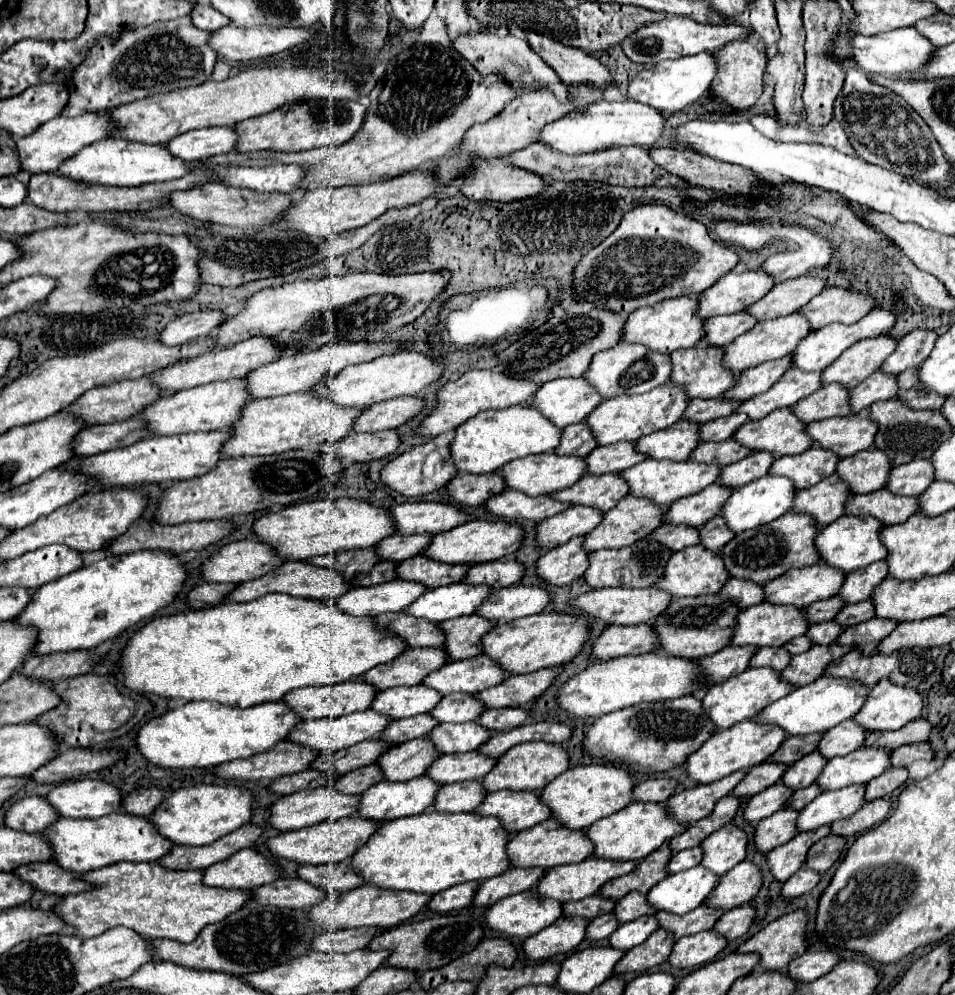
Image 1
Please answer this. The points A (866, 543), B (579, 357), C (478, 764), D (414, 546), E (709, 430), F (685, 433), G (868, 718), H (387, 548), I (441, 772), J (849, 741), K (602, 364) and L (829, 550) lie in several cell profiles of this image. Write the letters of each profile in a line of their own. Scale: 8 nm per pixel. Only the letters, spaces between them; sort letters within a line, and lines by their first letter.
A L
B
C I
D H
E
F
G
J
K

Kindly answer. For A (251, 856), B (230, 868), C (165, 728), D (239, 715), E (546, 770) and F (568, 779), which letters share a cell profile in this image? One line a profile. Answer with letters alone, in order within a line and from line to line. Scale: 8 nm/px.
A B
C D
E
F

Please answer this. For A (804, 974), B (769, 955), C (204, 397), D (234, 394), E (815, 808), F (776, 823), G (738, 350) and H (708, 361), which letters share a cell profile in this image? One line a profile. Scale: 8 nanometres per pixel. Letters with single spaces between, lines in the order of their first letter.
A
B
C D
E
F
G
H

